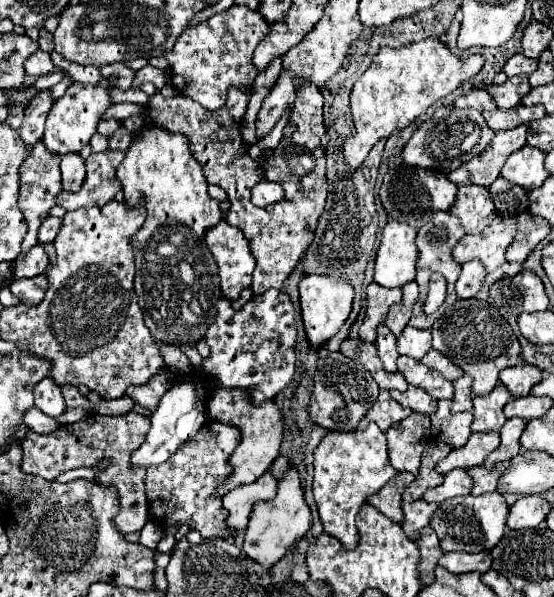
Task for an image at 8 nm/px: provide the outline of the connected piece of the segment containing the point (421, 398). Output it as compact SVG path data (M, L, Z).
M410 385L408 391L400 393L400 391L392 391L390 393L400 405L406 405L410 407L412 411L418 411L418 413L428 413L432 415L436 411L436 399L432 395L428 395L424 389L420 387L414 387Z

